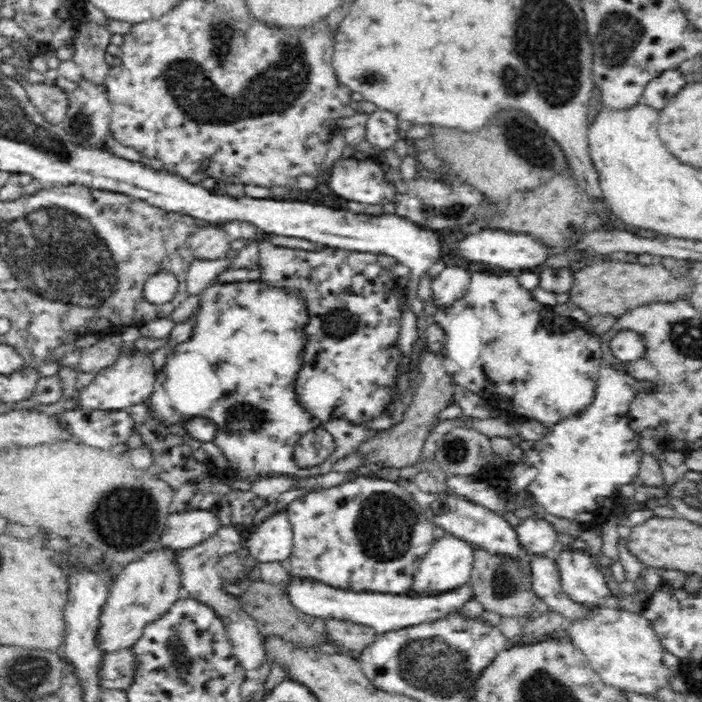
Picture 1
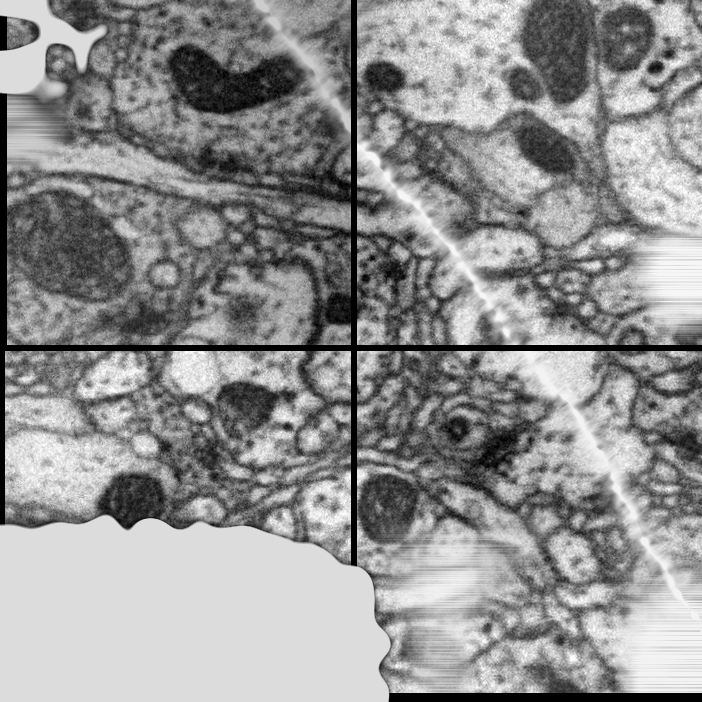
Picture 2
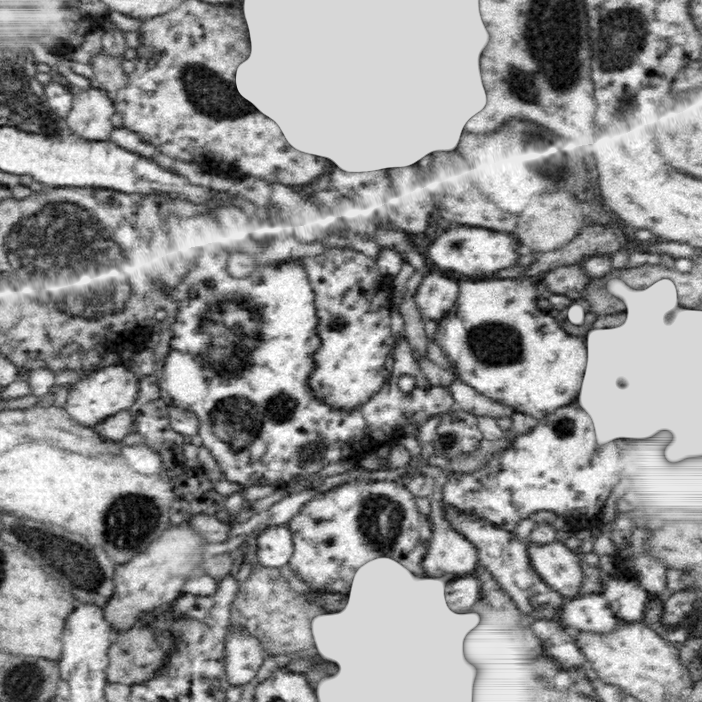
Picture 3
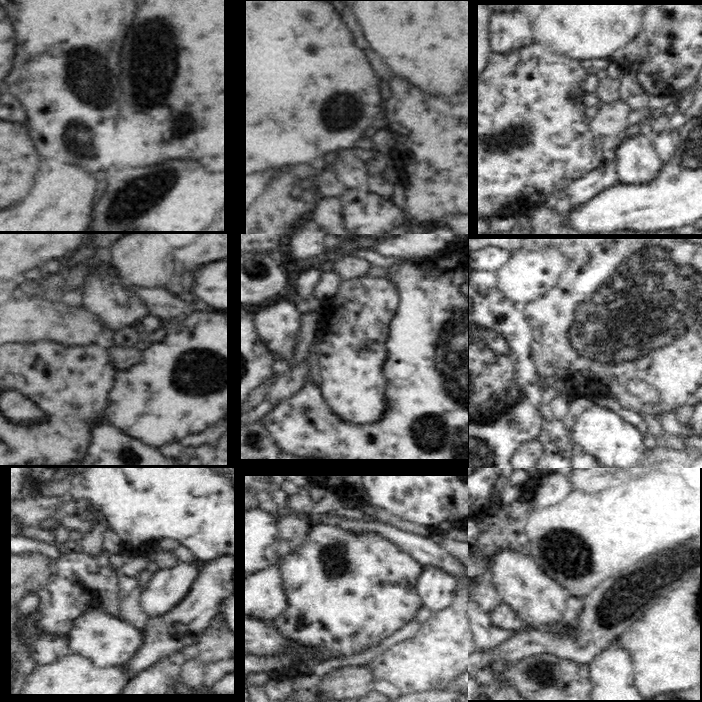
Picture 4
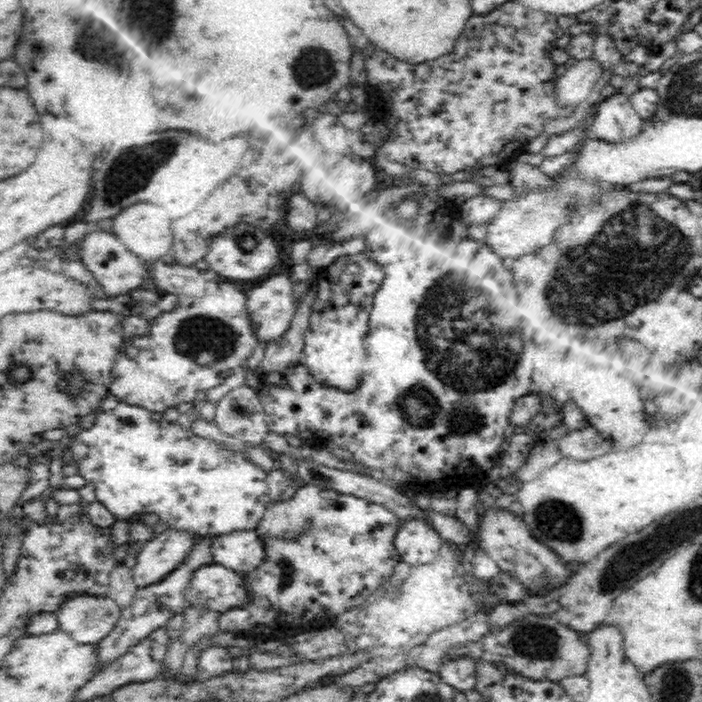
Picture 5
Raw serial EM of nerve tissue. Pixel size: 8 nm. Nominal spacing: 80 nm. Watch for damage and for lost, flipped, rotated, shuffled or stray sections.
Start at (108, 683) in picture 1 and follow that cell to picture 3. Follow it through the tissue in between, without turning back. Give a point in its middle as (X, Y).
(138, 654)

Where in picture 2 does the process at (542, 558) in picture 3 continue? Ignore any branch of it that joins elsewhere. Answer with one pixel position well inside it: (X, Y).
(571, 553)

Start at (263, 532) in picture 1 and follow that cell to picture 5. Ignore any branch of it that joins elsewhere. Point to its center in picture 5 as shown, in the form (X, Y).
(417, 543)

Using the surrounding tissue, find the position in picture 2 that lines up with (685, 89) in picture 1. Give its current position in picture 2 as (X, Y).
(694, 89)

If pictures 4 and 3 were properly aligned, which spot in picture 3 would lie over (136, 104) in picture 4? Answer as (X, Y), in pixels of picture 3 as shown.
(569, 68)

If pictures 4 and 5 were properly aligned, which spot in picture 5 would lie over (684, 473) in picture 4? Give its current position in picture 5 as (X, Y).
(682, 441)

